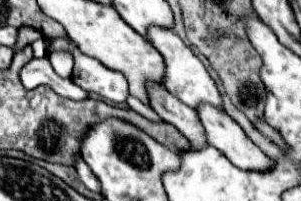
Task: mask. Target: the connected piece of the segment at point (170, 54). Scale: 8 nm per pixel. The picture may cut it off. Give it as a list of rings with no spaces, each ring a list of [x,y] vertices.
[[[148,26],[148,40],[152,42],[152,46],[162,54],[164,58],[164,80],[162,86],[166,86],[166,90],[170,90],[170,94],[174,94],[176,98],[180,98],[182,102],[186,102],[188,106],[198,106],[198,102],[210,102],[214,106],[218,106],[222,110],[222,100],[218,94],[218,88],[214,84],[214,80],[210,78],[210,74],[206,72],[204,64],[194,56],[194,52],[174,34],[174,30],[170,28],[160,28],[160,26]]]

